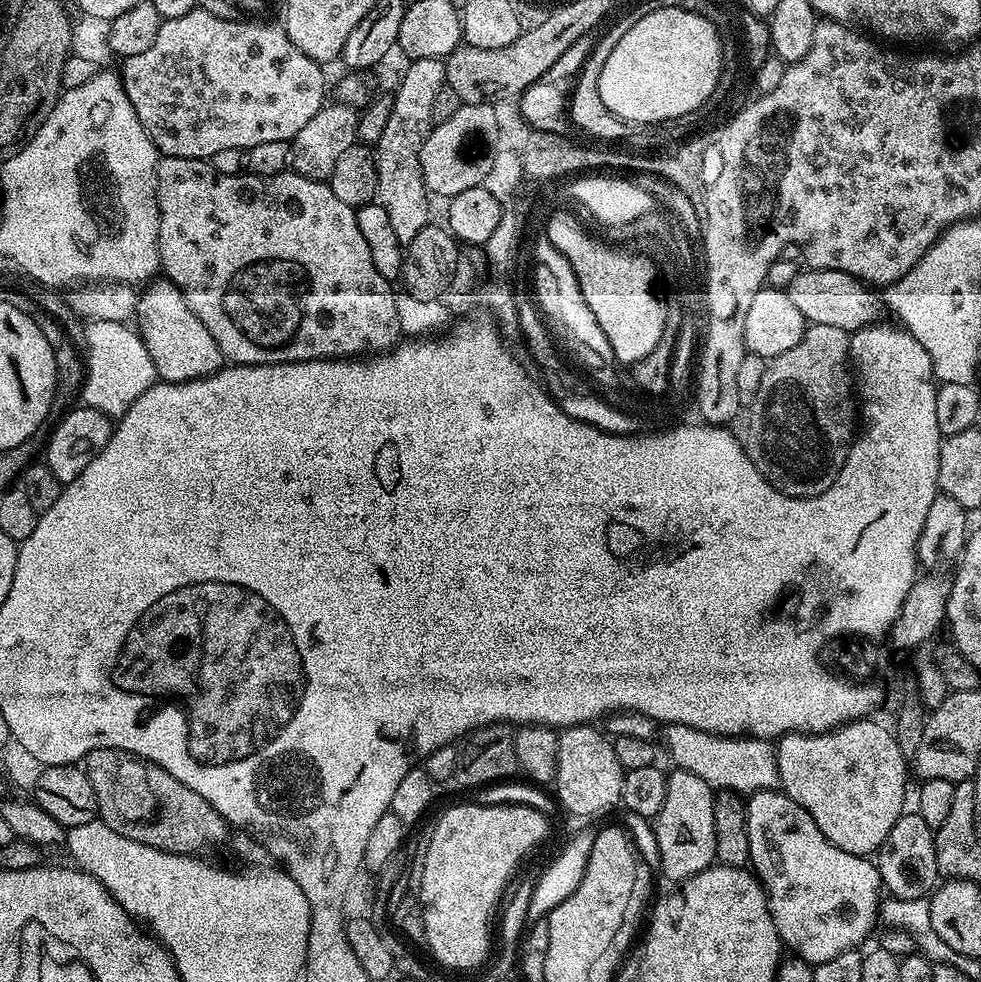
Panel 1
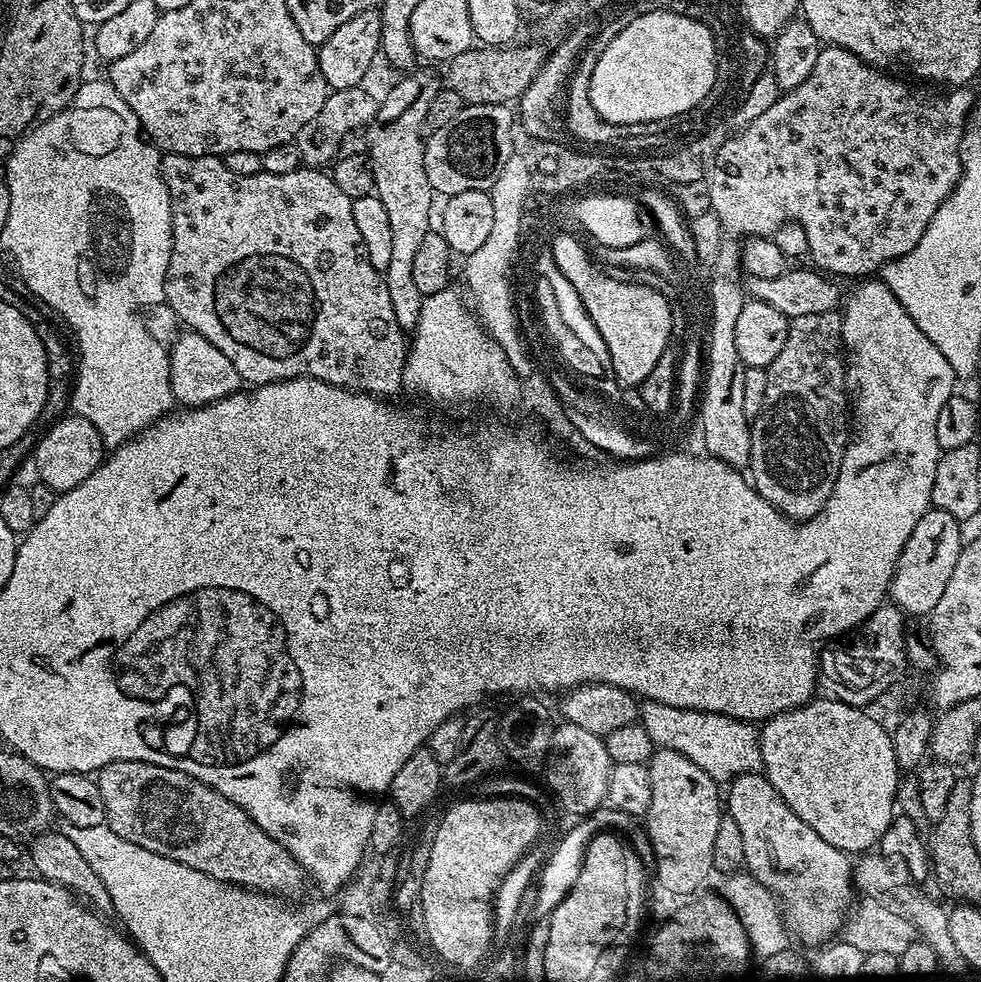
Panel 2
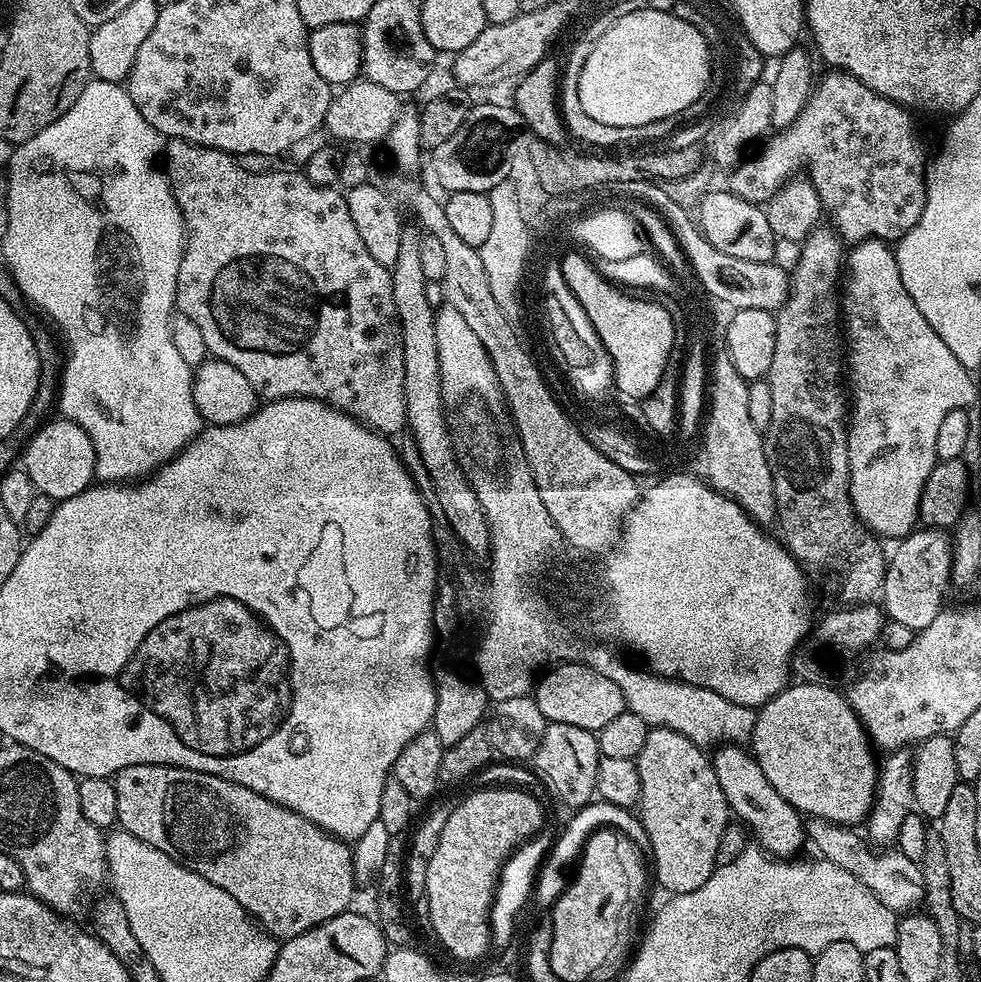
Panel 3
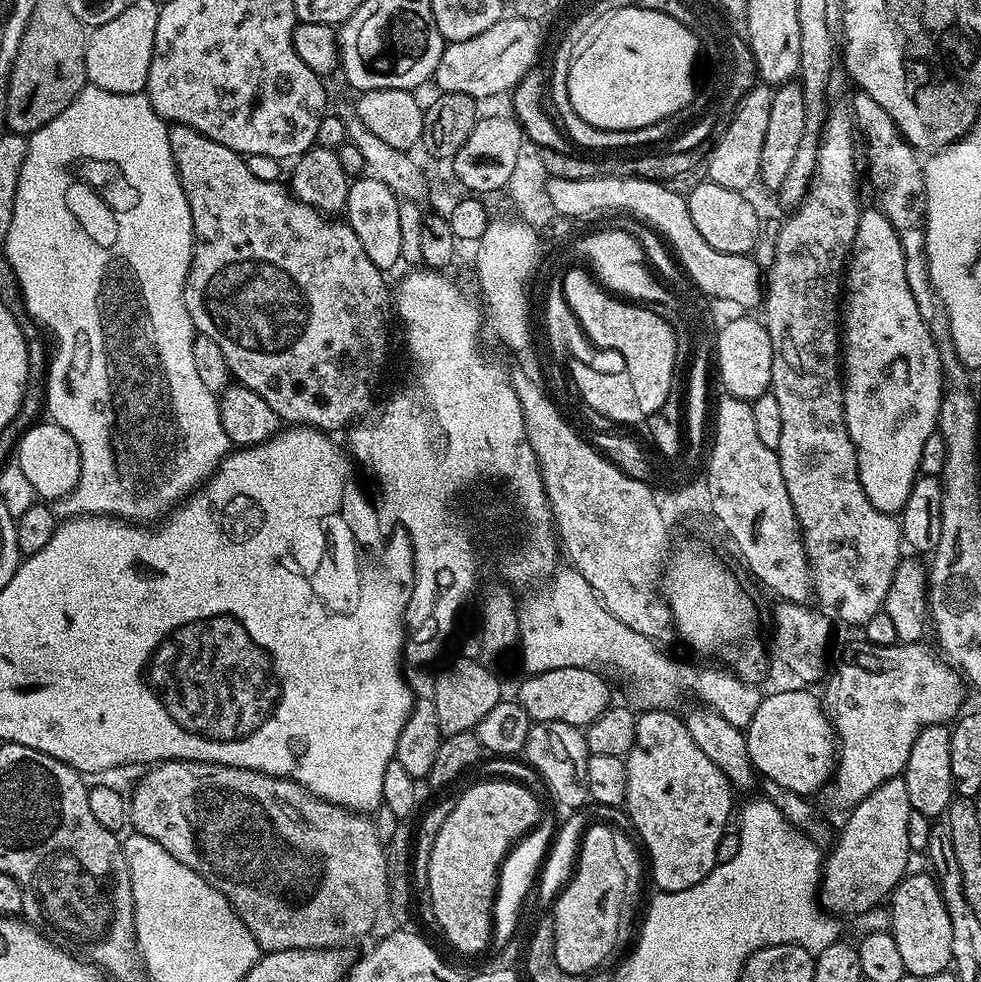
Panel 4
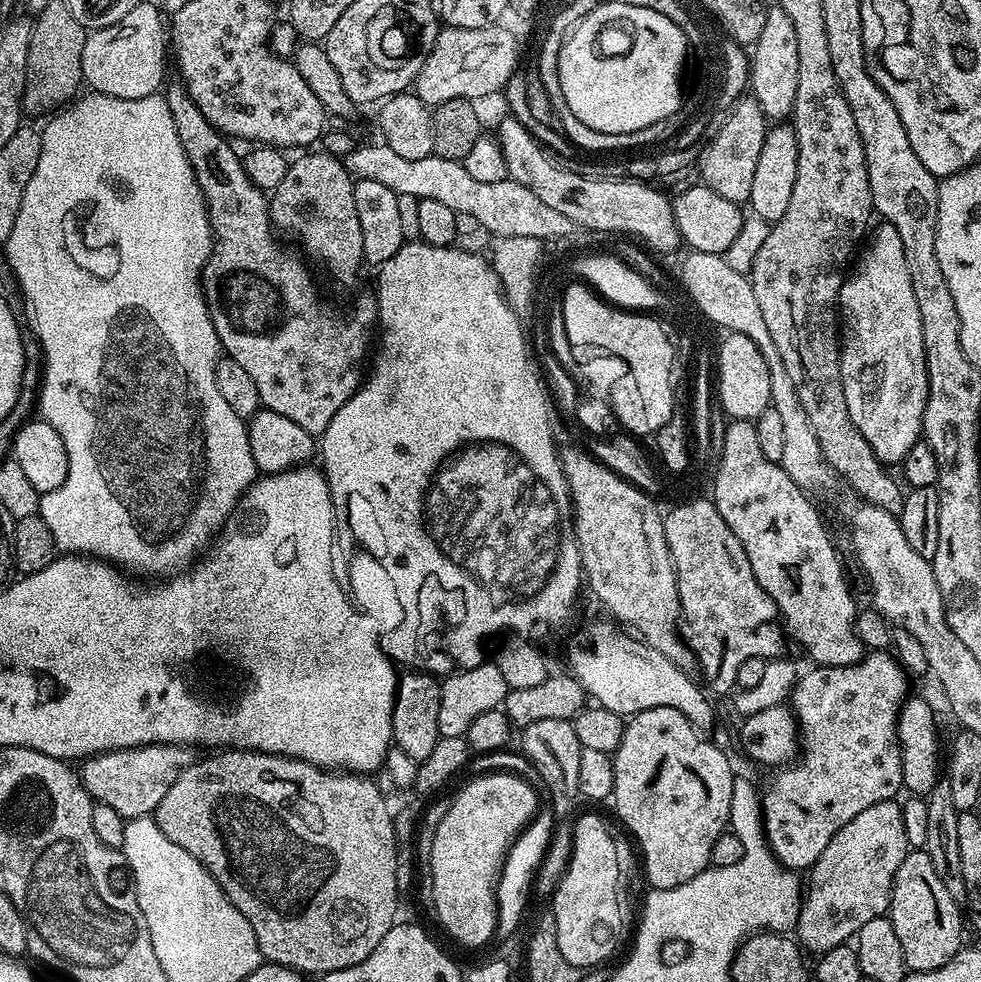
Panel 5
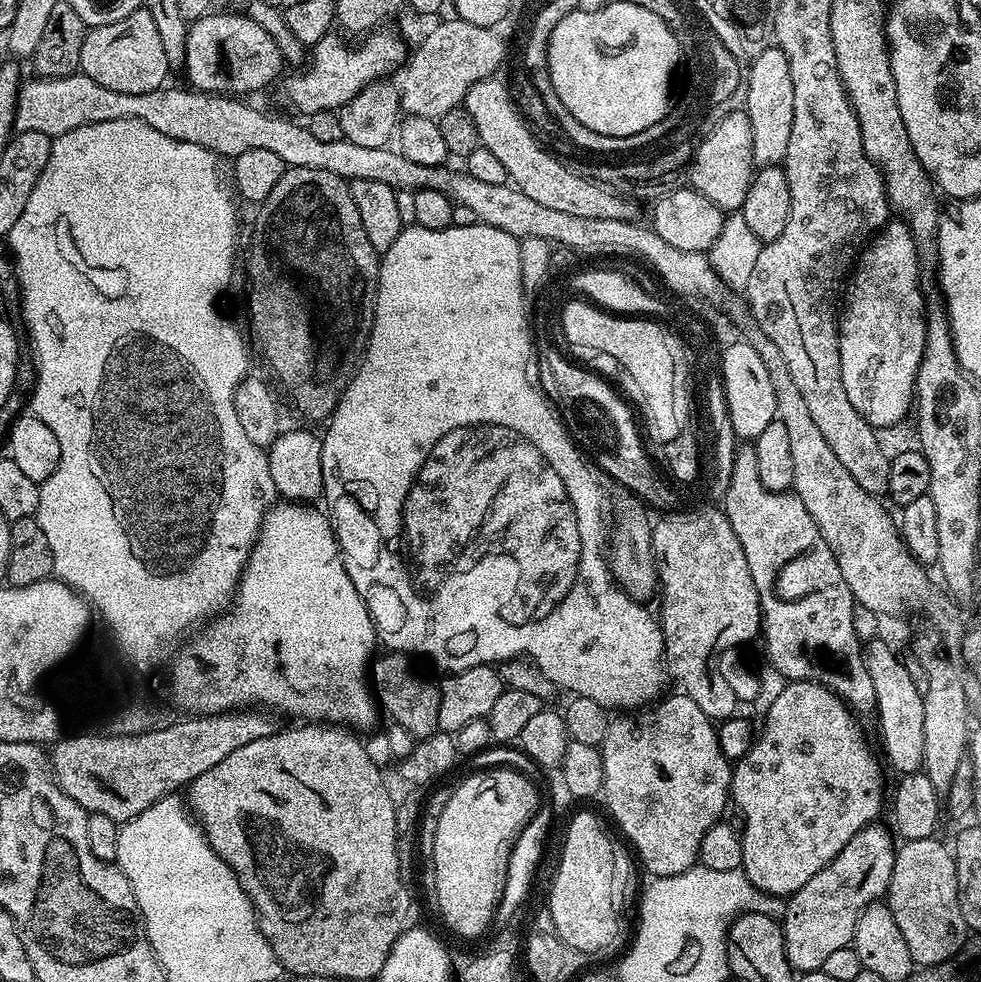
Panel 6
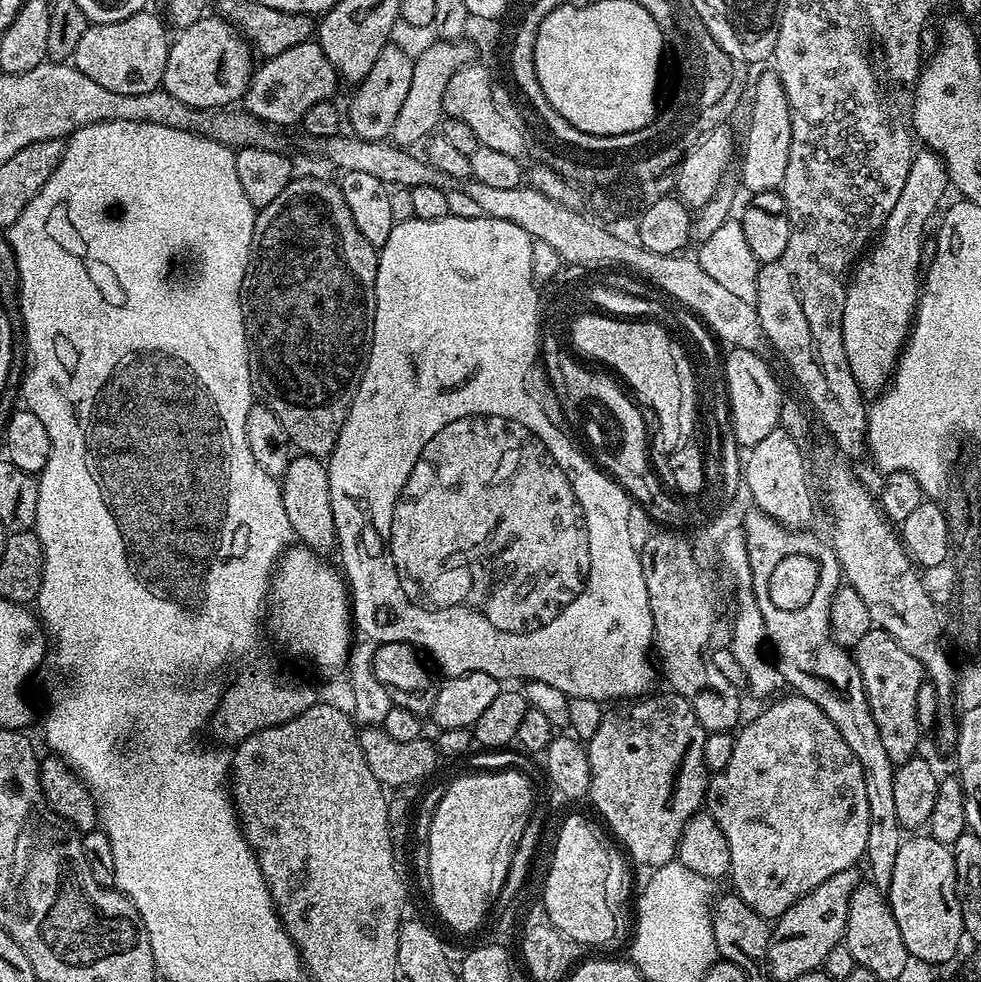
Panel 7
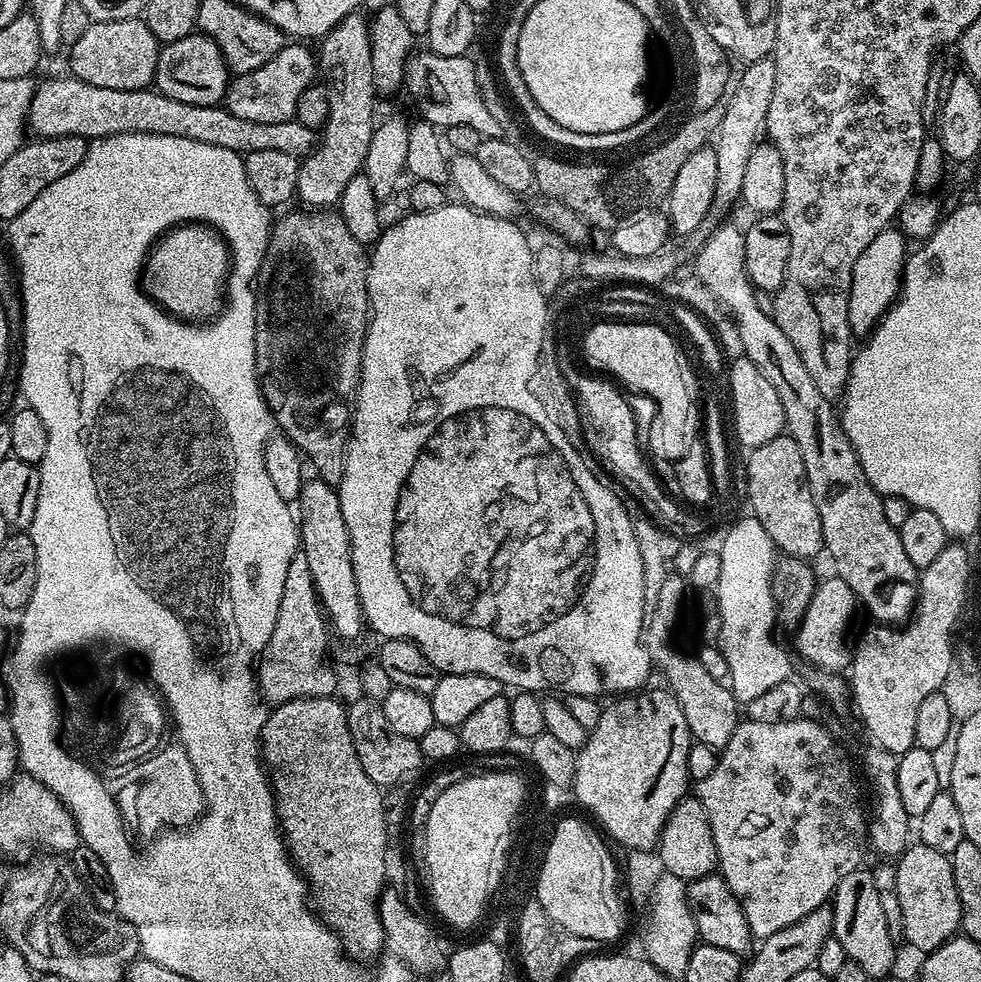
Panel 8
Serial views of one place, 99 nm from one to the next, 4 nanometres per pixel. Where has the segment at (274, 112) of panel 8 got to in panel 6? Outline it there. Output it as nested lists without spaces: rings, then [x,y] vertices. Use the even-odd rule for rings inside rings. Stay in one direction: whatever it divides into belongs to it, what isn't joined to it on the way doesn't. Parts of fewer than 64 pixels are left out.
[[[388,26],[367,33],[361,40],[364,41],[357,52],[348,52],[347,46],[340,44],[336,34],[324,36],[317,44],[311,45],[306,67],[293,71],[296,72],[293,76],[283,77],[285,102],[304,112],[305,117],[313,116],[316,112],[339,110],[368,84],[391,77],[391,72],[397,67],[396,72],[405,63],[404,44]]]

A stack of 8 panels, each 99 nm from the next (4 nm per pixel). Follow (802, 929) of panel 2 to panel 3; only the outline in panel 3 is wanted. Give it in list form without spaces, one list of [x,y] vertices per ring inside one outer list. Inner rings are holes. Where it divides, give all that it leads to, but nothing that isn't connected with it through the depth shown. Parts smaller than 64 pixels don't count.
[[[722,744],[711,753],[710,759],[731,815],[746,825],[755,843],[769,856],[795,857],[799,853],[796,851],[806,844],[805,821],[801,813],[790,806],[790,802],[786,802],[786,798],[782,798],[774,786],[770,786],[770,778],[762,774],[762,766],[758,766],[751,751],[739,744]]]

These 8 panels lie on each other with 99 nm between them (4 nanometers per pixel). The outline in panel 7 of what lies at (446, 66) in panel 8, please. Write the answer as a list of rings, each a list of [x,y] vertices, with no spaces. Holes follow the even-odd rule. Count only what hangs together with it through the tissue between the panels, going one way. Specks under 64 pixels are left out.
[[[479,62],[464,64],[449,78],[444,88],[443,115],[453,120],[466,122],[474,134],[478,134],[481,144],[490,146],[490,150],[498,150],[517,158],[523,157],[524,136],[516,129],[516,124],[508,120],[504,112],[496,109],[496,96],[492,93],[492,76],[488,68]]]

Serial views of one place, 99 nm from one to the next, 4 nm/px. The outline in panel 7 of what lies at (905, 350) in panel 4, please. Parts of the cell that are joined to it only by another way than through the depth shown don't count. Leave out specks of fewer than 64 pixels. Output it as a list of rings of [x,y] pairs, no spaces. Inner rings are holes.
[[[917,151],[894,210],[890,210],[884,227],[851,273],[842,310],[842,342],[846,346],[846,362],[850,362],[850,370],[865,394],[883,392],[895,373],[920,302],[922,280],[919,275],[916,277],[916,271],[920,268],[924,223],[935,214],[936,204],[943,202],[947,192],[950,192],[948,171],[939,153]]]

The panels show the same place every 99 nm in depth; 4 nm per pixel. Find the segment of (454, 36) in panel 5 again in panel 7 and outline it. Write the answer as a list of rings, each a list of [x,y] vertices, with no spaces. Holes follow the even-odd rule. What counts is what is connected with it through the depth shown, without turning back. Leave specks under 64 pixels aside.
[[[434,40],[434,43],[413,59],[409,91],[390,135],[391,141],[397,147],[412,148],[416,142],[427,139],[439,127],[443,117],[444,88],[449,78],[462,65],[469,64],[475,59],[475,47],[468,43],[466,40]]]

